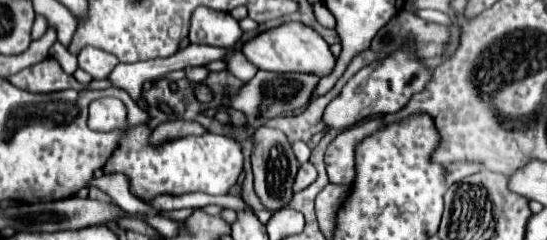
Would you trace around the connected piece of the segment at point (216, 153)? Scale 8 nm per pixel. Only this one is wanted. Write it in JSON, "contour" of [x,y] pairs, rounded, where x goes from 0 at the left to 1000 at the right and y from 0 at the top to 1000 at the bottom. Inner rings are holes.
{"contour":[[[176,413],[165,438],[165,538],[172,546],[223,546],[216,588],[216,621],[201,646],[194,688],[186,696],[190,729],[223,721],[238,754],[238,804],[256,838],[274,846],[289,813],[336,813],[351,796],[369,796],[384,813],[417,813],[420,788],[435,763],[435,729],[442,721],[446,646],[442,596],[413,571],[413,563],[340,563],[311,588],[296,588],[289,604],[274,596],[278,538],[271,513],[238,521],[234,454],[219,413]]]}

